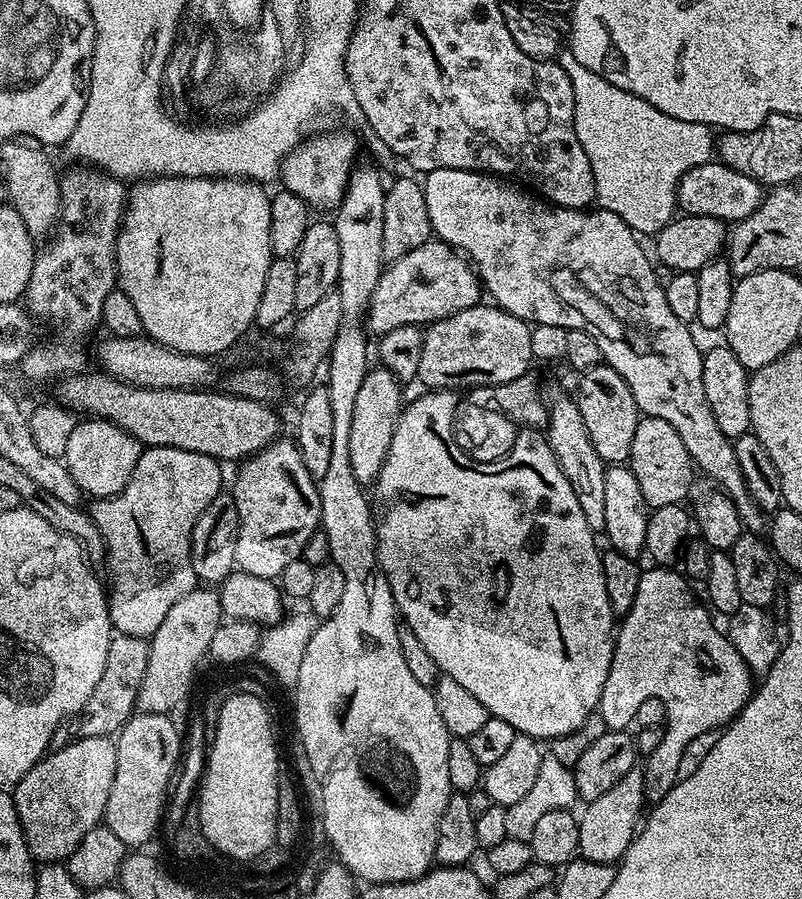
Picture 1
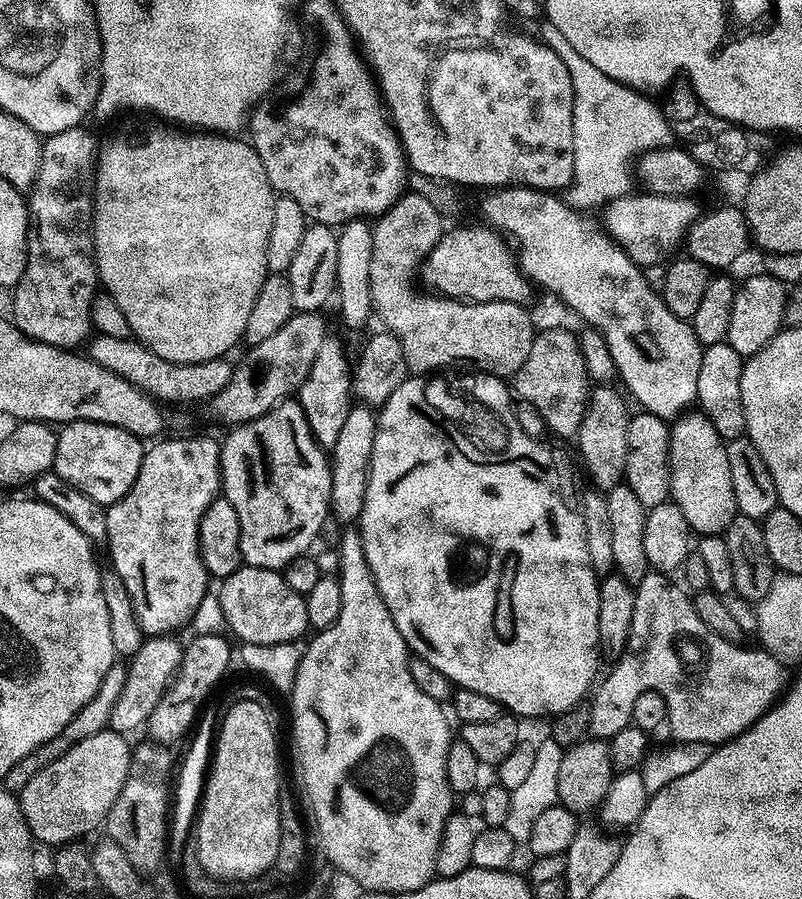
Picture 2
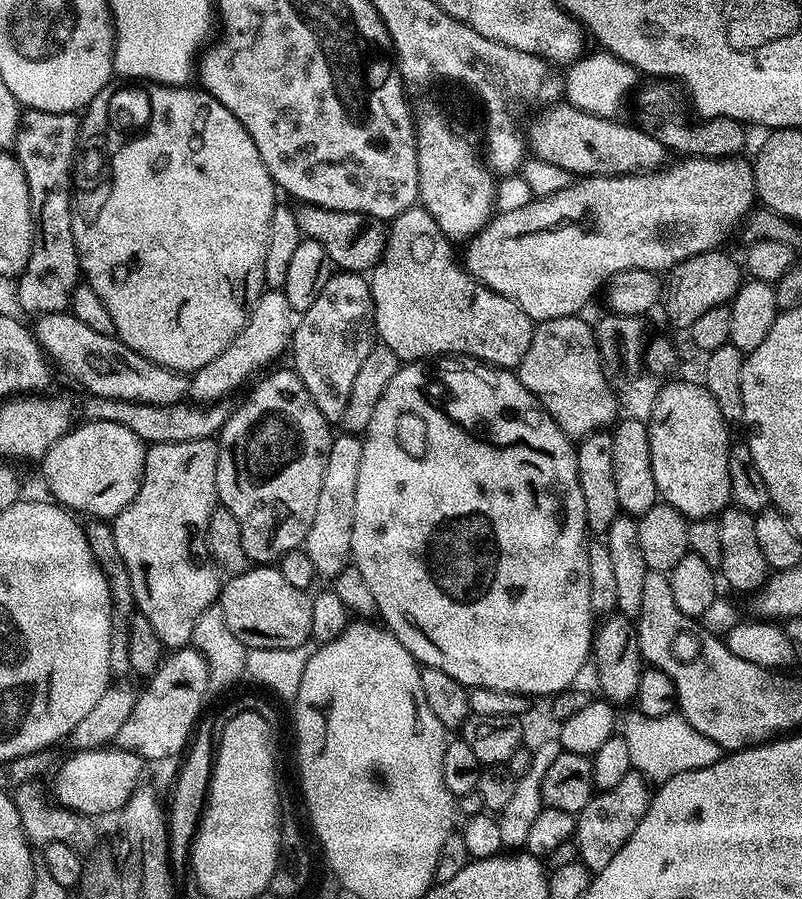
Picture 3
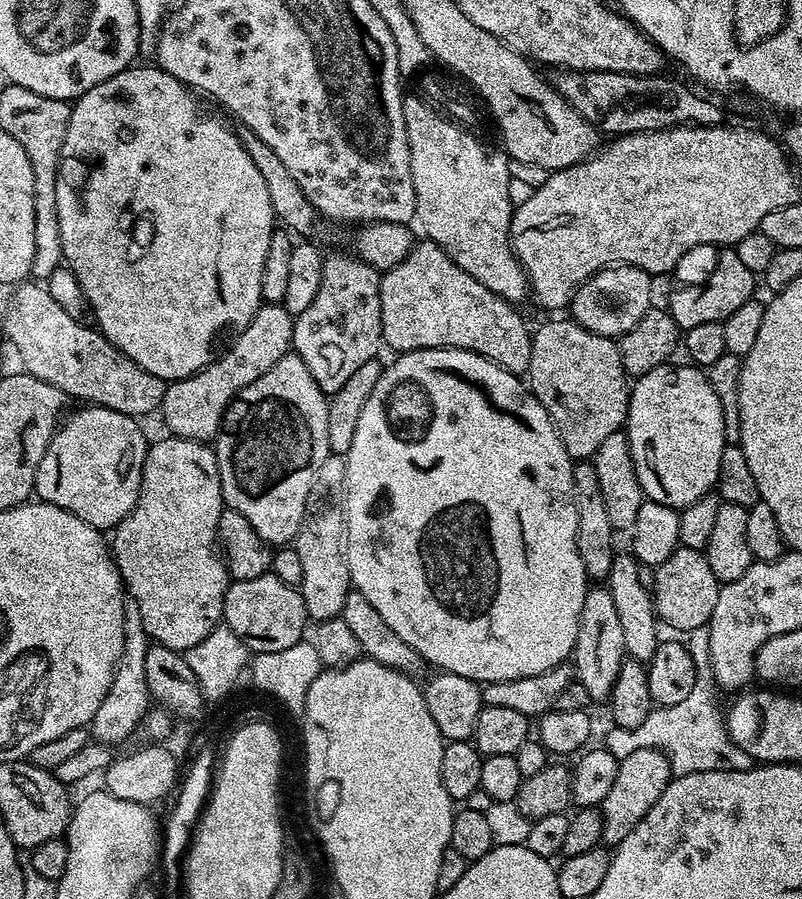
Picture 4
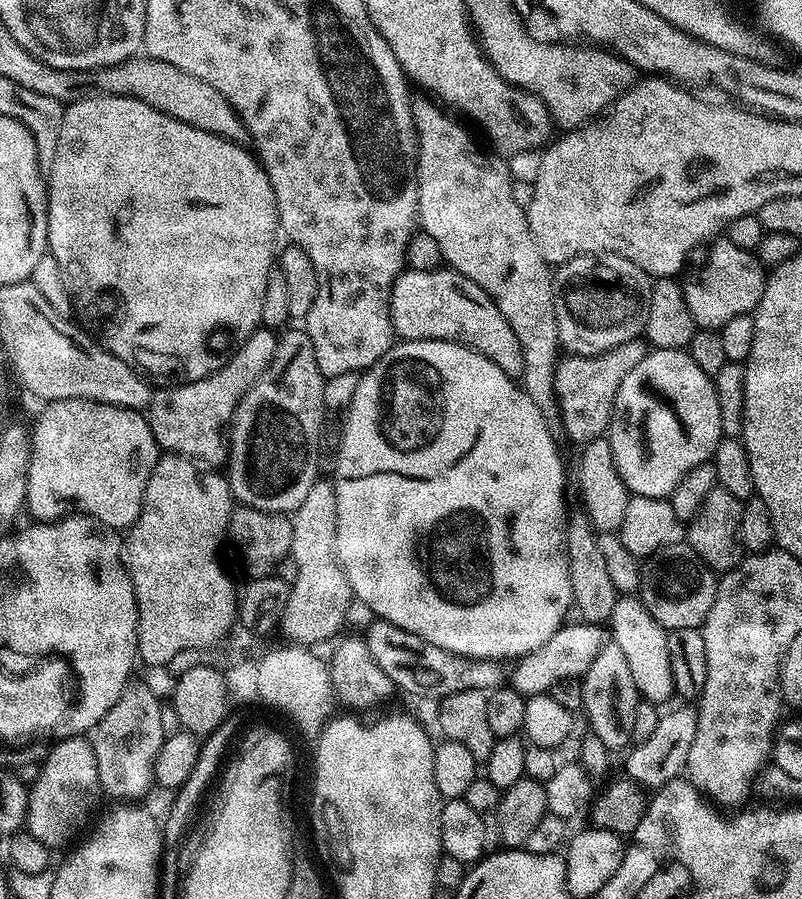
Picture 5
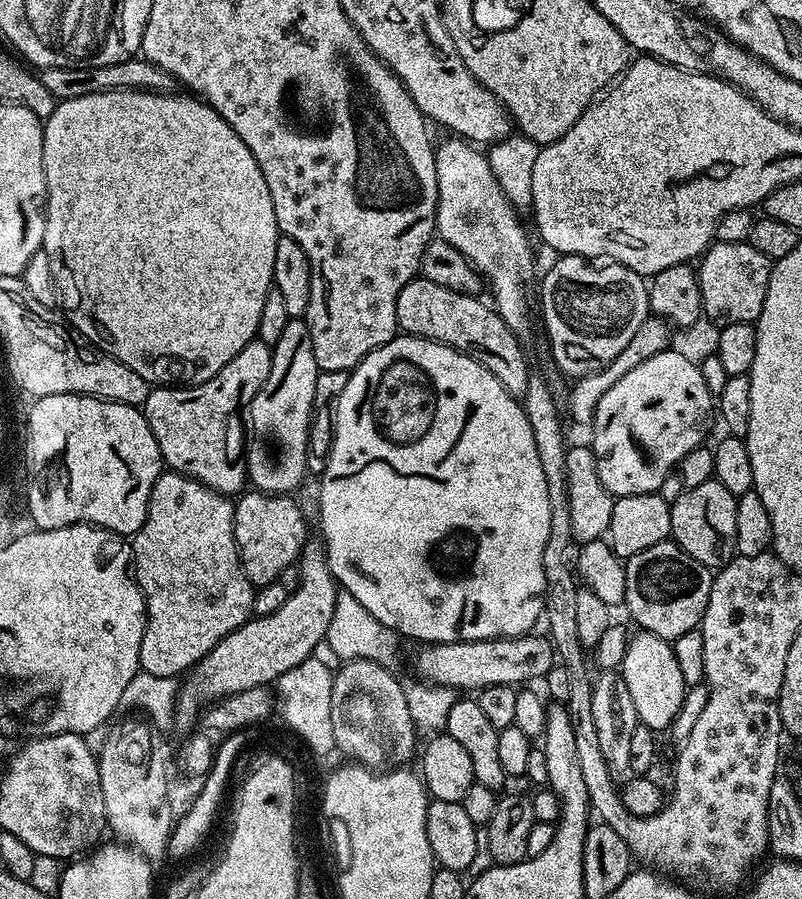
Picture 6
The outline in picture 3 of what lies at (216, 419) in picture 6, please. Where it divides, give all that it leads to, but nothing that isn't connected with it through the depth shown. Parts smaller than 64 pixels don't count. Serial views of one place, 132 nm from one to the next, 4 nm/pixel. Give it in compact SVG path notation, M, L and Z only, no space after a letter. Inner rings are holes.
M265 290L258 298L256 305L248 316L246 326L214 358L214 362L206 362L197 372L190 376L190 396L196 402L220 402L231 394L235 388L240 388L259 368L267 369L280 355L289 351L292 335L296 329L298 314L290 306L283 290Z

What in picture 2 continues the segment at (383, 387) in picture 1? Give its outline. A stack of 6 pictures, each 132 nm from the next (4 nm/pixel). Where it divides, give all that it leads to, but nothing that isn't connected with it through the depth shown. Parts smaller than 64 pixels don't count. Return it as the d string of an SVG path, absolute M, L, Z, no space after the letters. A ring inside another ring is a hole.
M353 406L346 414L346 423L338 433L338 442L330 450L332 465L332 489L330 490L330 516L344 526L352 526L359 521L364 509L366 486L368 485L368 467L374 450L377 413L367 406Z

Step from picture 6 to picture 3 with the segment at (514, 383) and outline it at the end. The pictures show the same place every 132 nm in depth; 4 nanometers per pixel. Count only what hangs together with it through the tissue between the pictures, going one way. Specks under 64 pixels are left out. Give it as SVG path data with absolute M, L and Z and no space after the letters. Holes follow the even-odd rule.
M422 206L410 207L402 214L398 214L395 220L391 221L388 228L388 247L385 248L384 255L380 257L380 263L371 269L370 272L374 318L376 319L376 335L379 343L386 345L390 350L394 350L394 354L398 354L398 358L402 362L424 362L427 361L427 356L440 356L436 358L444 358L447 357L444 356L447 352L461 352L462 355L468 356L464 358L471 358L476 362L483 362L497 368L515 369L522 362L522 358L526 358L526 350L530 350L530 338L532 337L534 321L514 302L510 302L510 298L490 290L485 284L475 280L468 273L467 267L462 266L461 261L460 264L456 261L452 248L454 248L453 241L444 235L444 231L440 229L438 222L434 222L432 215Z

